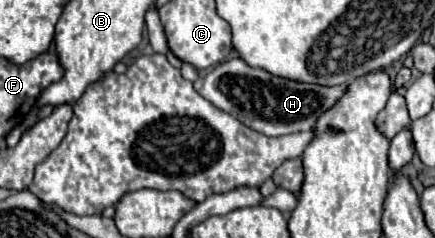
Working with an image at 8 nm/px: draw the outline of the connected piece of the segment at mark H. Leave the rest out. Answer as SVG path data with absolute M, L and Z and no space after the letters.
M229 59L225 63L219 63L205 77L199 77L195 81L195 89L197 93L201 93L201 97L237 117L243 125L267 137L281 137L313 129L317 117L343 95L345 85L321 87L311 83L297 83L275 77L263 69L253 69L243 59Z

